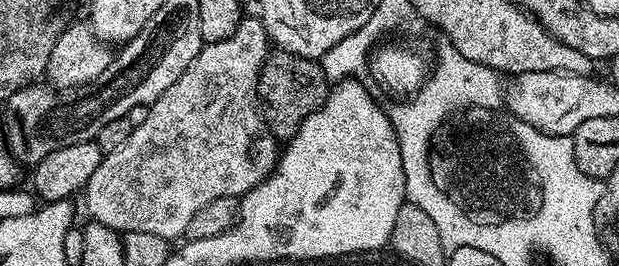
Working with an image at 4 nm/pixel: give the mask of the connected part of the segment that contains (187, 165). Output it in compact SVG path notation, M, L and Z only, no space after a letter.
M253 17L253 19L242 18L240 25L235 29L235 33L231 33L231 37L227 37L223 41L204 44L195 57L195 61L191 61L191 65L179 77L179 81L175 81L175 85L171 85L154 103L149 104L144 112L144 115L146 114L145 120L134 126L133 132L127 138L127 141L124 141L122 147L118 151L102 154L99 169L95 169L95 173L91 173L83 192L85 207L89 210L88 218L94 223L107 225L112 231L155 233L155 237L177 241L184 236L187 225L191 225L191 217L195 217L195 213L199 213L199 209L203 209L203 205L208 205L211 201L217 200L218 197L243 196L253 187L259 186L272 173L279 158L279 141L269 132L264 114L259 110L259 96L257 94L257 82L261 76L261 66L265 64L270 54L271 40L269 34L265 26L261 24L260 18L257 17Z

